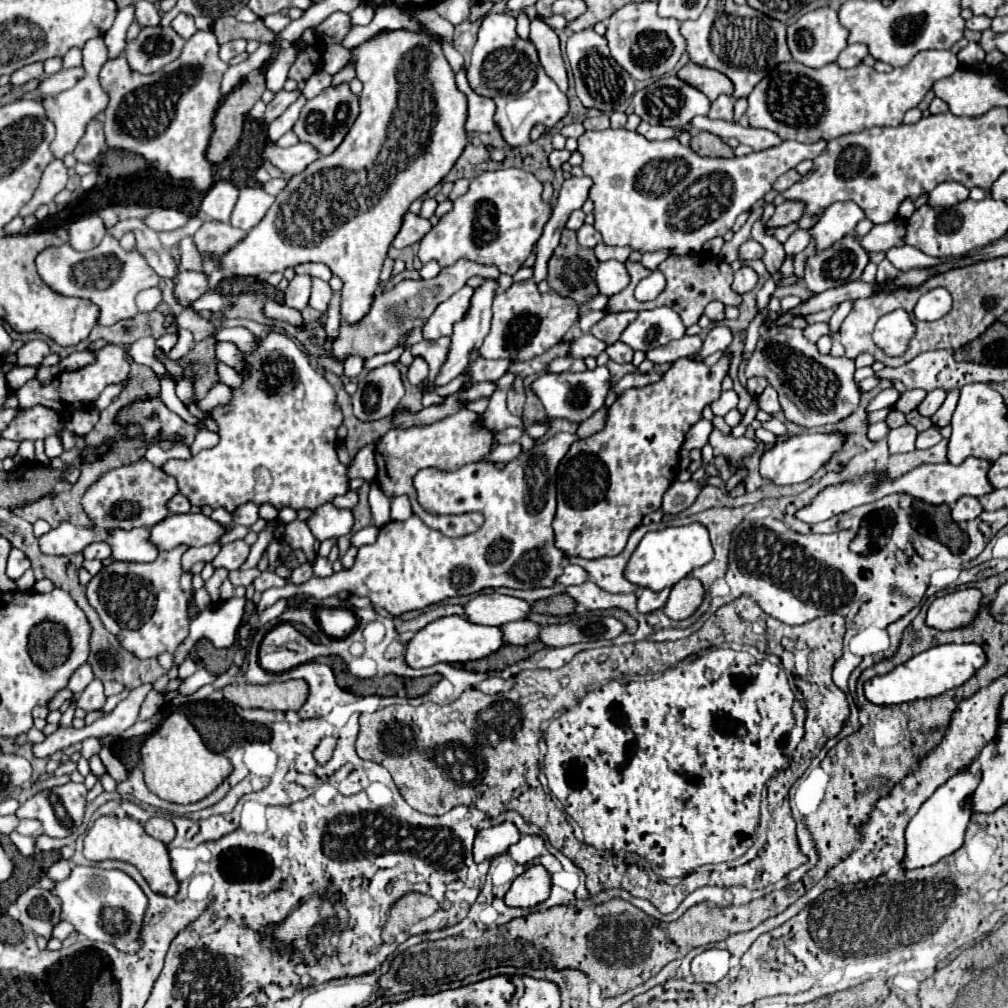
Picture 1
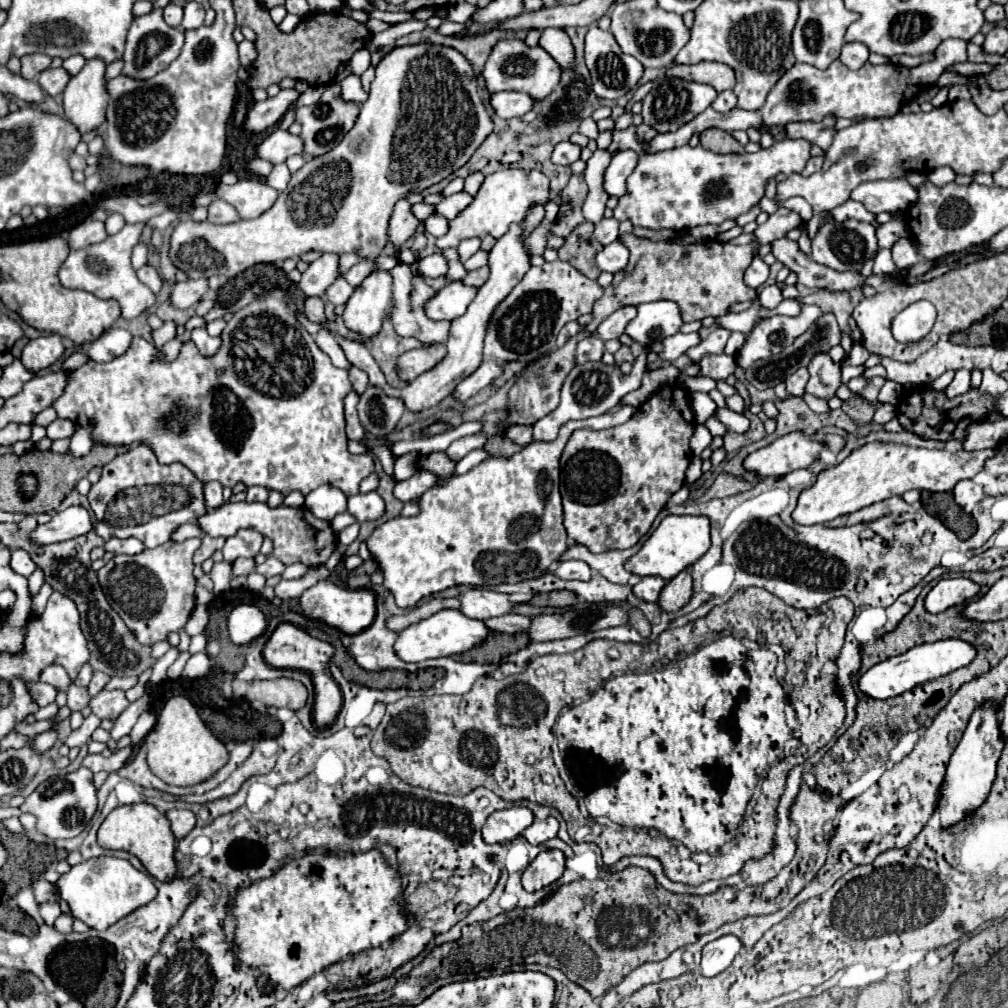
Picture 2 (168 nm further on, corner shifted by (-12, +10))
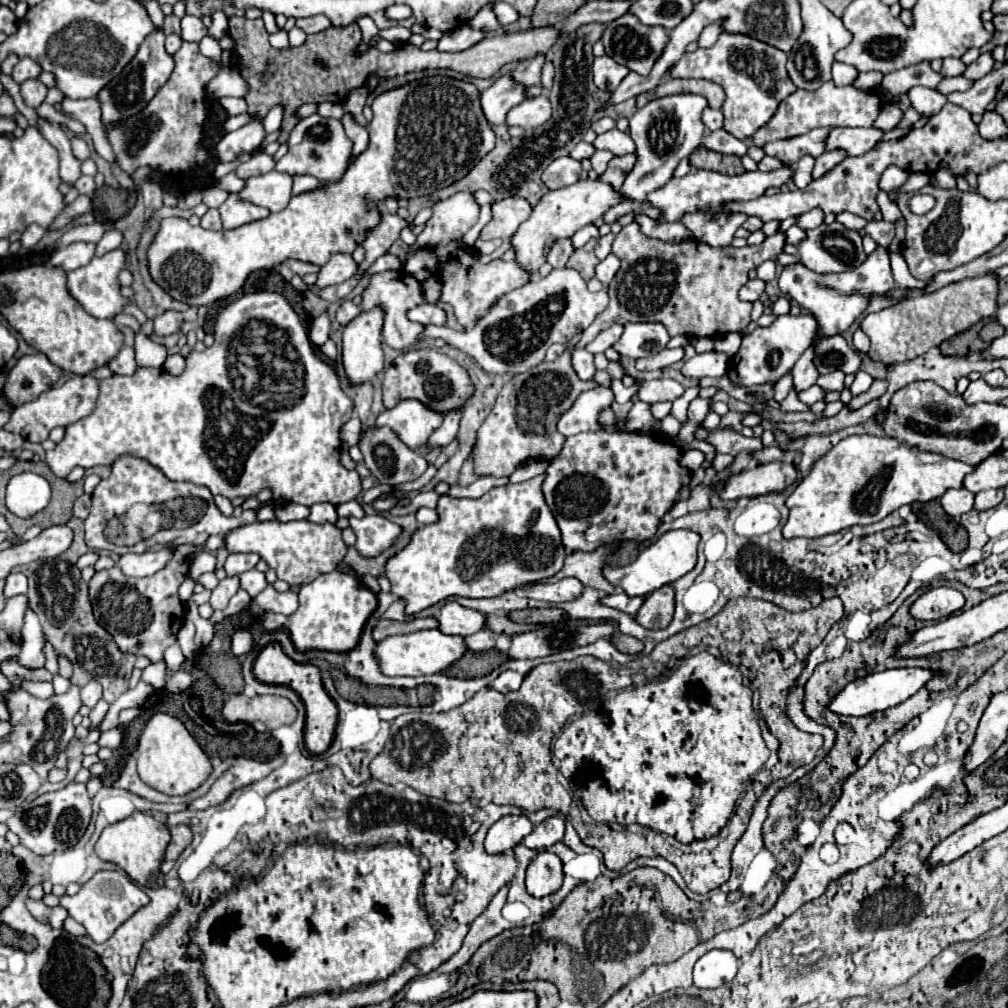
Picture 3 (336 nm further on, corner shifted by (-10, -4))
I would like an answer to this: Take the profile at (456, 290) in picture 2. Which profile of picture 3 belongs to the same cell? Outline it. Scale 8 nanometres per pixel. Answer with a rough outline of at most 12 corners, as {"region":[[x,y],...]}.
{"region":[[428,302],[412,308],[412,322],[444,326],[444,310]]}

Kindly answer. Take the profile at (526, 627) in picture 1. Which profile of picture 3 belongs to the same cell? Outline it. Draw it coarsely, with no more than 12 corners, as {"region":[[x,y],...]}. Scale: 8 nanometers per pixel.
{"region":[[480,630],[466,636],[464,646],[486,652],[496,646],[498,634]]}

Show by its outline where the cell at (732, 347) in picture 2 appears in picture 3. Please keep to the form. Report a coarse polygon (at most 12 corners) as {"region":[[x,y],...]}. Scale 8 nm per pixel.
{"region":[[722,334],[714,340],[714,350],[726,356],[738,352],[742,336]]}

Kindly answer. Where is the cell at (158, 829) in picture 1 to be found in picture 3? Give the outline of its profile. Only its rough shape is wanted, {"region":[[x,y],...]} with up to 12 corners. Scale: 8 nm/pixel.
{"region":[[188,826],[170,830],[164,860],[176,860],[192,842]]}

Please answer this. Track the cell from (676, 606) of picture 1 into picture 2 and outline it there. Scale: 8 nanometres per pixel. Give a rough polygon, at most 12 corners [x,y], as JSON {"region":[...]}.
{"region":[[690,570],[664,586],[658,604],[676,612],[692,598]]}

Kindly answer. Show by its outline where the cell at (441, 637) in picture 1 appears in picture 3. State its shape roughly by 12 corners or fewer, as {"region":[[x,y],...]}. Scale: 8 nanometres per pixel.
{"region":[[440,630],[388,636],[374,656],[386,676],[446,670],[464,638]]}

